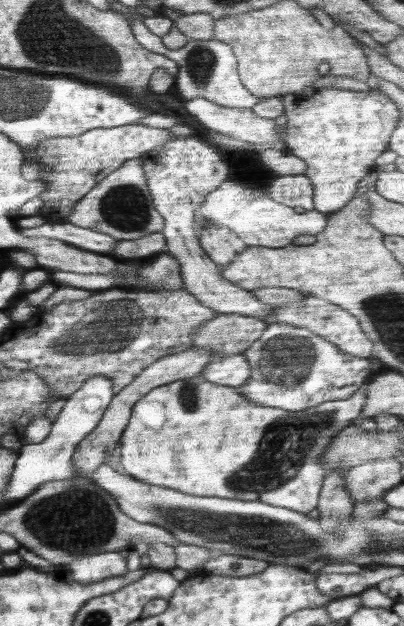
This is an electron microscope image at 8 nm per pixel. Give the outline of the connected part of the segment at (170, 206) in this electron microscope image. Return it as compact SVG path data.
M198 134L174 136L169 142L146 152L140 159L153 205L165 220L162 233L167 242L168 254L174 256L180 264L185 292L216 313L250 316L260 320L270 317L276 305L264 304L260 302L260 298L252 296L250 291L228 282L222 276L222 267L204 252L199 237L196 236L195 223L200 204L210 192L214 192L224 180L231 177L224 160L220 158L218 148L211 146Z

